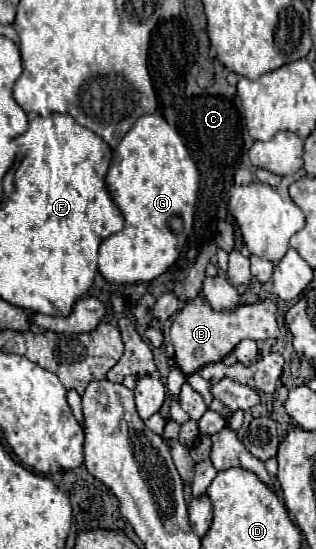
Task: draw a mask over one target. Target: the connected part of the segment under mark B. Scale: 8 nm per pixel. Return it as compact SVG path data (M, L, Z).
M215 241L201 247L201 253L197 255L185 279L183 309L175 315L171 323L171 343L175 347L175 363L185 375L193 375L197 369L201 369L207 363L223 361L243 339L261 341L261 339L275 339L281 335L277 325L277 303L273 299L259 299L257 303L239 305L235 309L223 309L223 311L213 311L211 305L207 305L205 297L201 295L201 281L205 281L205 267L209 265L215 251L217 251Z

